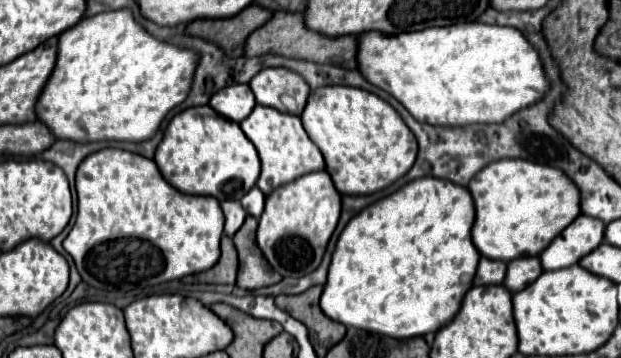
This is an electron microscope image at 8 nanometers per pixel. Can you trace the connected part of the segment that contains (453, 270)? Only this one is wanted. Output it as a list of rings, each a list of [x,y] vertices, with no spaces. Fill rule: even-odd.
[[[431,176],[363,208],[337,240],[321,310],[345,326],[399,340],[437,332],[457,314],[475,278],[481,254],[471,242],[473,218],[469,190]]]

